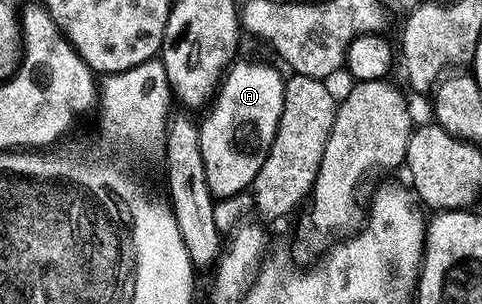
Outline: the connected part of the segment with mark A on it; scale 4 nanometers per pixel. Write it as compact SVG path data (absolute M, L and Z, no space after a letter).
M237 59L232 62L224 74L220 88L210 108L203 114L200 126L200 150L202 151L202 167L205 168L206 183L213 198L232 197L251 186L258 171L265 163L271 144L274 143L275 133L278 131L279 120L282 119L284 107L285 74L280 74L272 65L264 61L243 61Z

